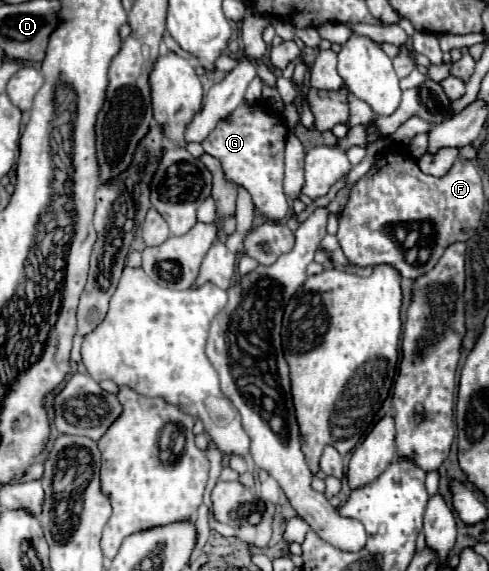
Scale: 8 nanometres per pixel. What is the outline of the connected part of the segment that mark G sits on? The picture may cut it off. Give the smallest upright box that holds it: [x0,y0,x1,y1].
[203,105,289,221]

